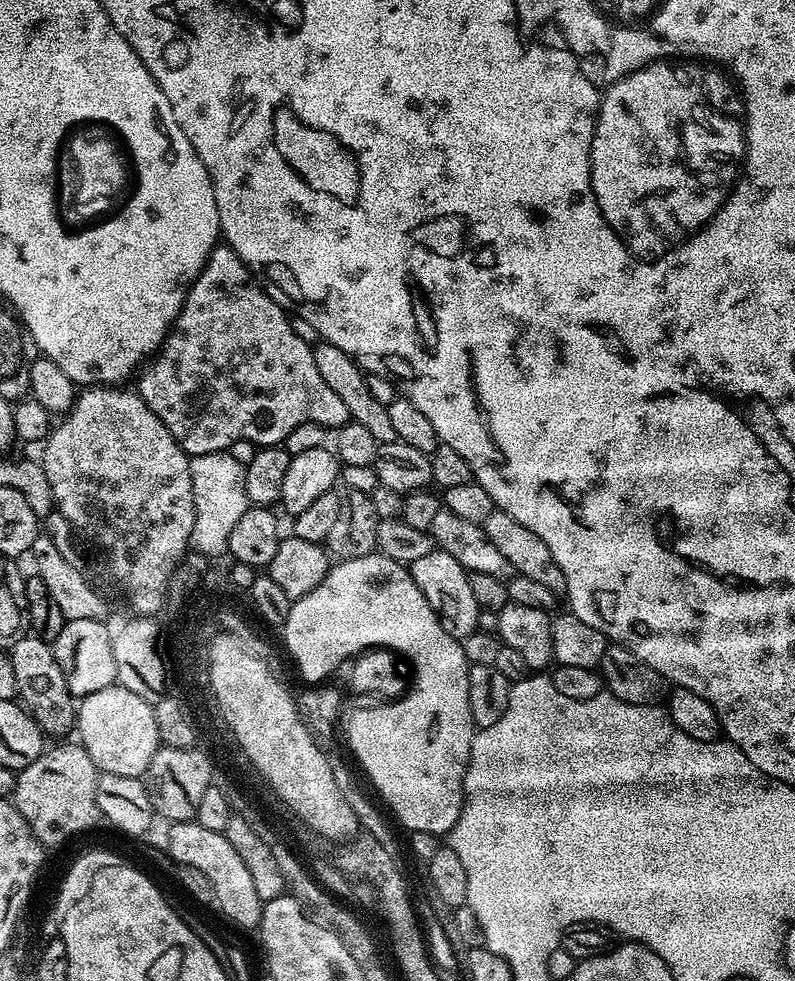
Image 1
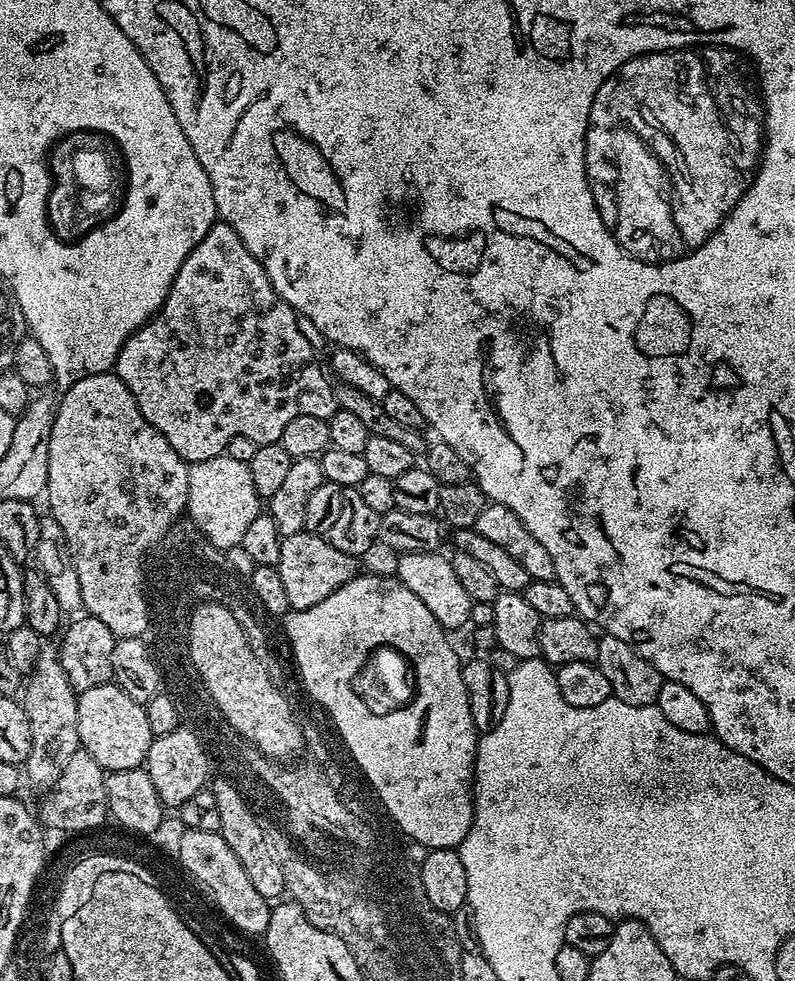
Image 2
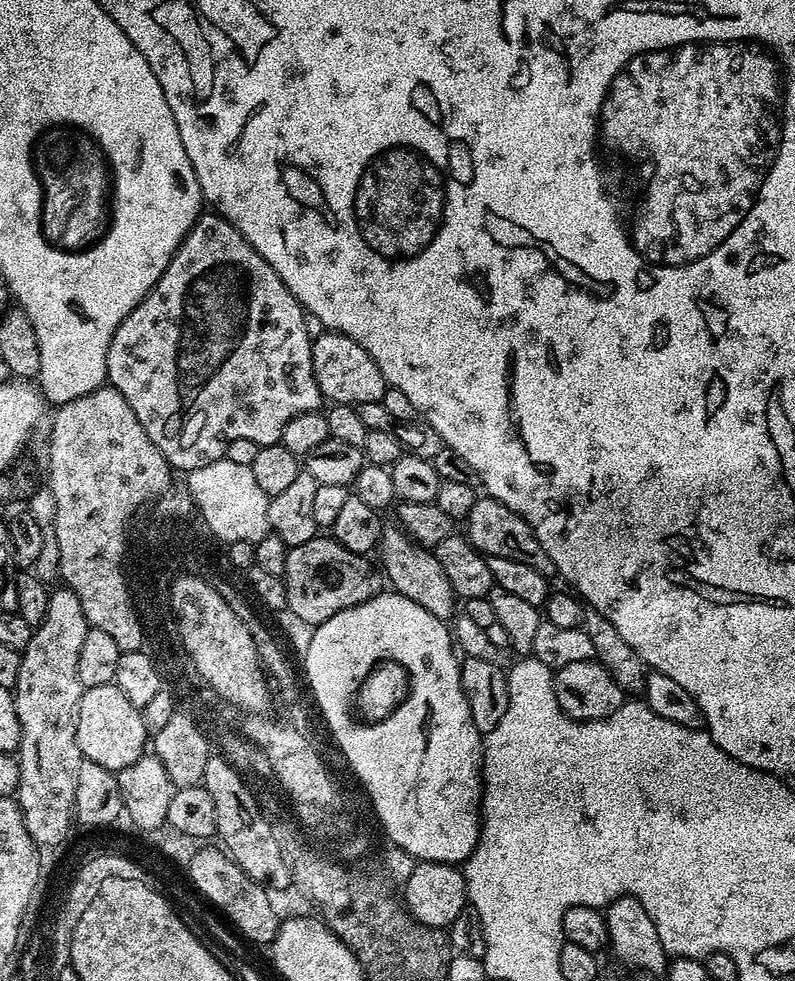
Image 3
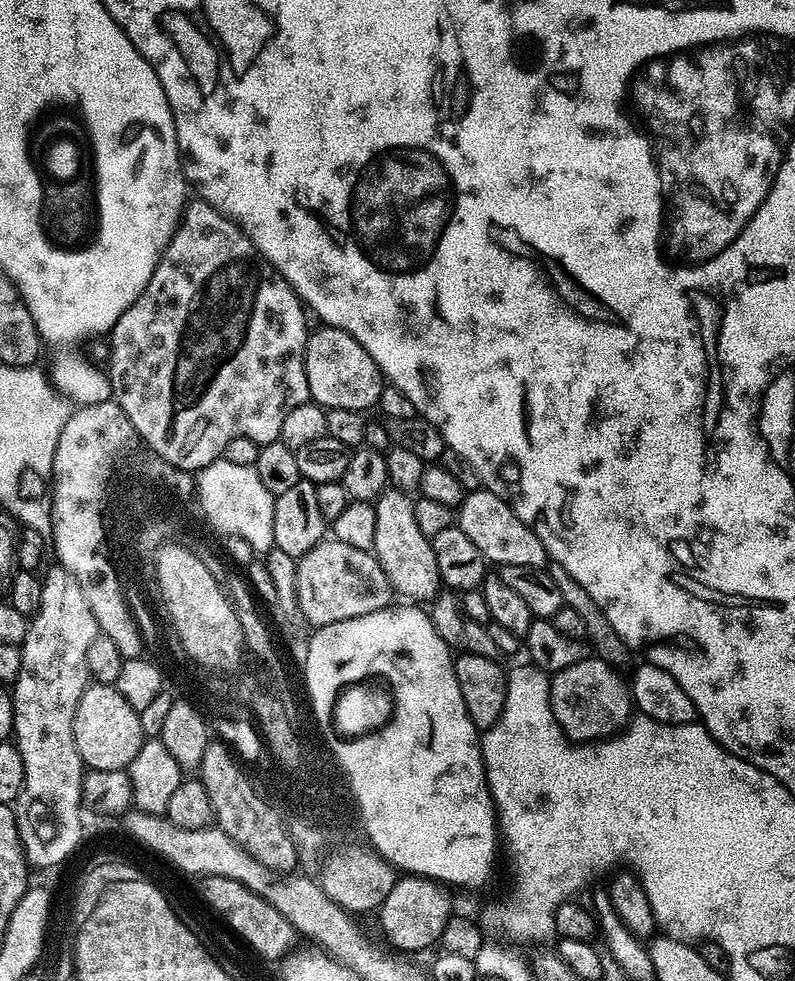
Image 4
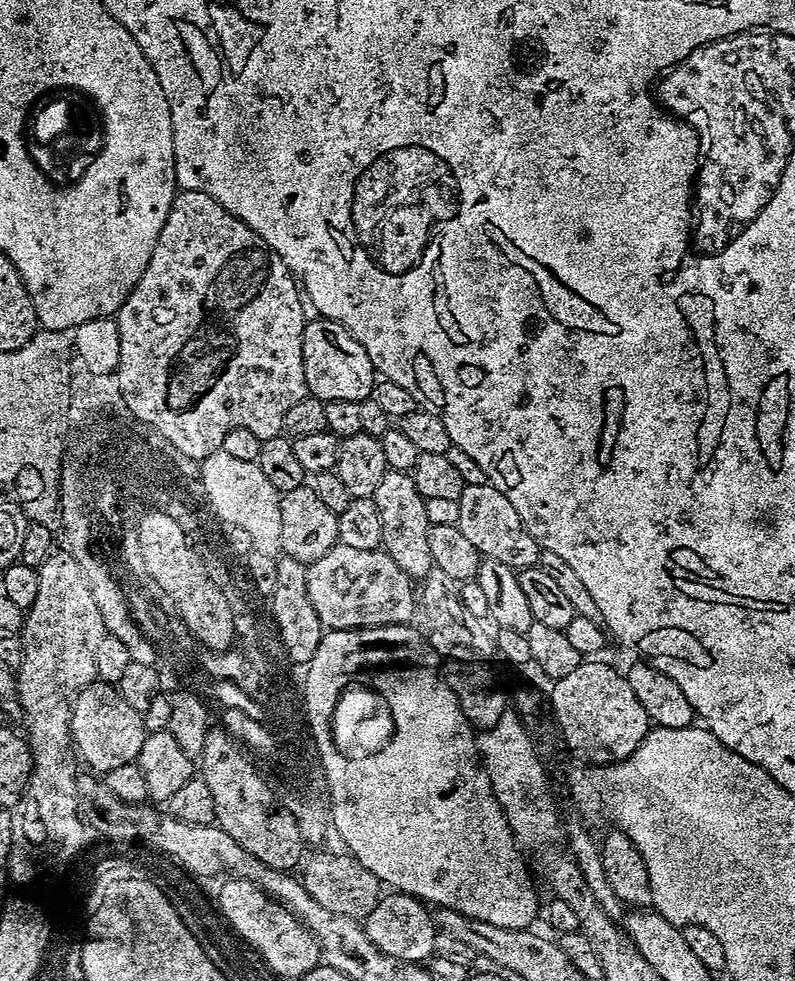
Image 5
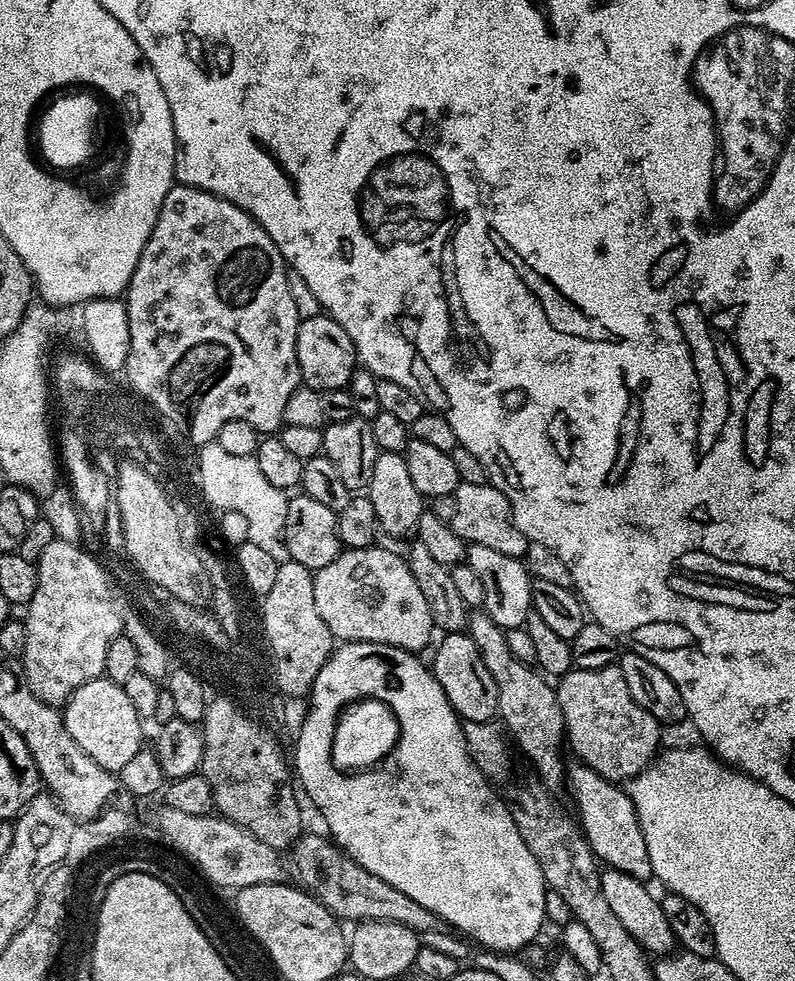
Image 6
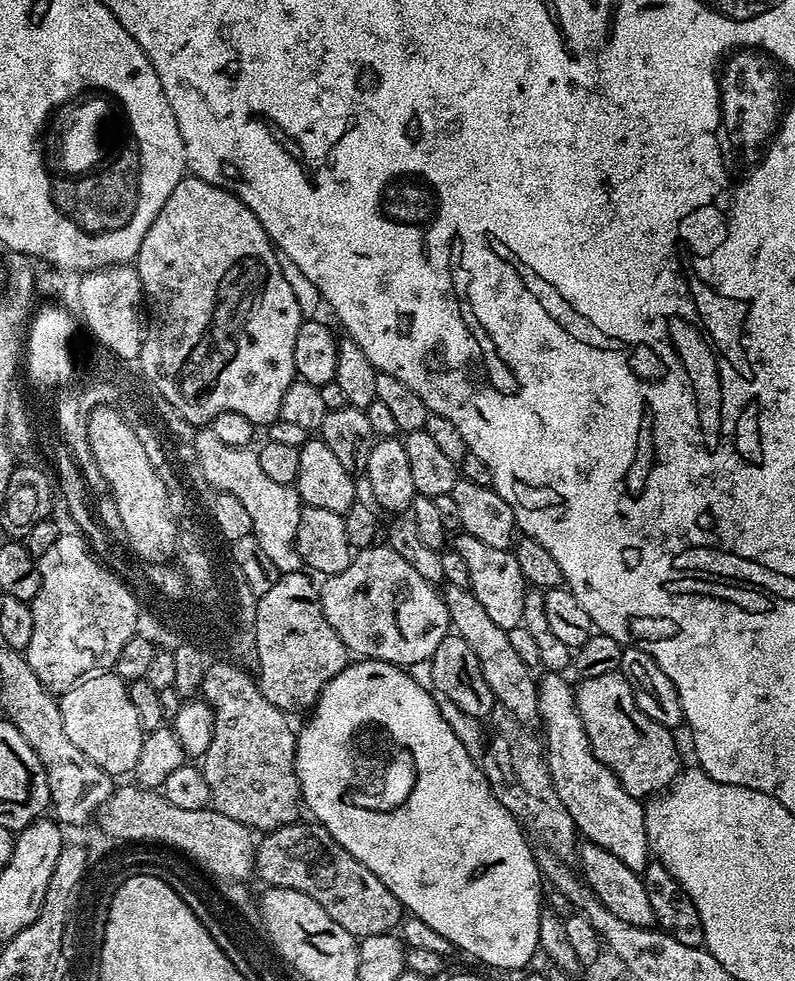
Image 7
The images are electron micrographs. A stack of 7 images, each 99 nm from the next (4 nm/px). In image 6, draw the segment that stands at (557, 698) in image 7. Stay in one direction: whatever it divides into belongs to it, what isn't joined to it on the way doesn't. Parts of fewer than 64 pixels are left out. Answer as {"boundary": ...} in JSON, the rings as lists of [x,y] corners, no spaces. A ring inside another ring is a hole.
{"boundary":[[[579,762],[567,769],[566,788],[568,792],[572,791],[572,800],[580,815],[578,827],[588,839],[597,861],[614,870],[622,870],[622,874],[630,874],[645,882],[651,881],[650,850],[627,791],[619,783],[602,778],[602,774],[590,770],[588,764]]]}

